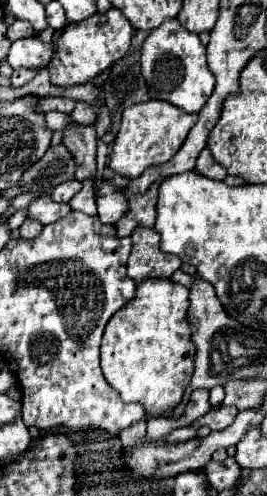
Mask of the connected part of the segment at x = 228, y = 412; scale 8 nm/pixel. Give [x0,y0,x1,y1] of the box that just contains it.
[189,406,238,430]

